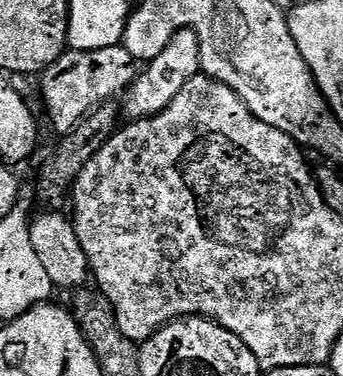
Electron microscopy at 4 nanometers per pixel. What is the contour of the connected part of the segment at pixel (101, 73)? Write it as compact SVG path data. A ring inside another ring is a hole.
M124 44L115 47L103 47L99 51L66 51L53 66L40 74L41 97L45 100L45 113L49 116L49 121L53 124L53 129L57 135L70 133L76 125L84 121L98 105L102 102L124 94L129 86L138 77L139 65L133 60L129 52L125 50Z

